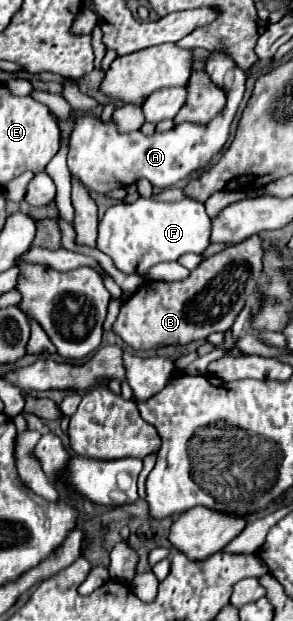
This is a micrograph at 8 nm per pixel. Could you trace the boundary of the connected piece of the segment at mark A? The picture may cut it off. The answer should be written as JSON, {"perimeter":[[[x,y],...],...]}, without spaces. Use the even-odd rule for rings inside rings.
{"perimeter":[[[212,52],[206,62],[206,72],[226,92],[226,106],[218,114],[218,118],[210,120],[208,124],[200,126],[174,126],[168,132],[154,132],[152,136],[142,134],[140,130],[122,134],[118,132],[114,120],[102,122],[92,114],[76,116],[70,138],[68,138],[68,170],[76,176],[86,188],[94,192],[108,192],[112,188],[124,188],[138,178],[148,178],[156,188],[168,188],[178,180],[184,180],[194,170],[204,168],[226,144],[230,134],[230,124],[238,110],[238,104],[244,96],[244,82],[246,74],[240,70],[230,56]]]}

